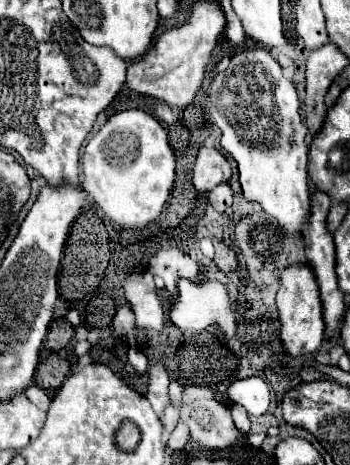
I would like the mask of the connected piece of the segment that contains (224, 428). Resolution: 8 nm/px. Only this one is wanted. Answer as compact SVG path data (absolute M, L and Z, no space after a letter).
M174 380L170 381L168 389L172 403L178 405L180 421L188 425L192 439L204 449L224 449L236 439L238 431L225 403L216 399L194 399L190 403L184 403L184 387Z

